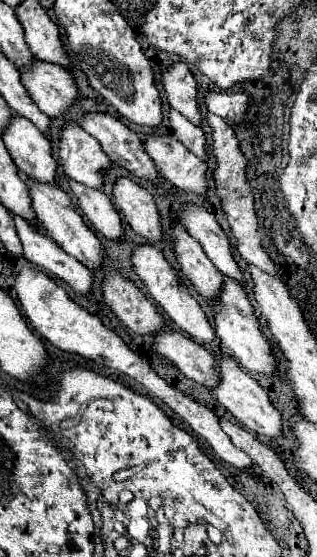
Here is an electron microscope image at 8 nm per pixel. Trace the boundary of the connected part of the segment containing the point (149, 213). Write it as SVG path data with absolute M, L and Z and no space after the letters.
M120 178L114 186L114 202L134 232L138 232L150 242L164 240L160 212L154 202L154 196L148 190L144 190L130 178Z

